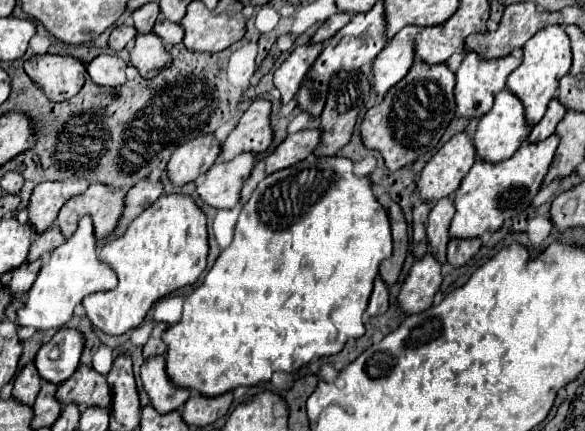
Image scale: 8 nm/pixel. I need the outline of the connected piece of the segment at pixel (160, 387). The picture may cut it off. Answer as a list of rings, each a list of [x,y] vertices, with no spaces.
[[[154,356],[146,360],[140,368],[140,380],[150,396],[150,404],[158,414],[168,414],[172,410],[180,410],[184,402],[190,398],[190,390],[176,388],[166,378],[166,360],[164,356]]]

